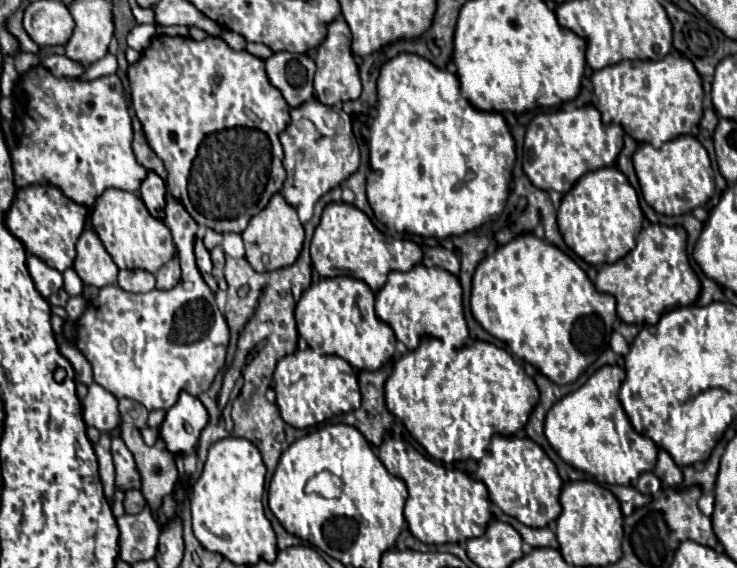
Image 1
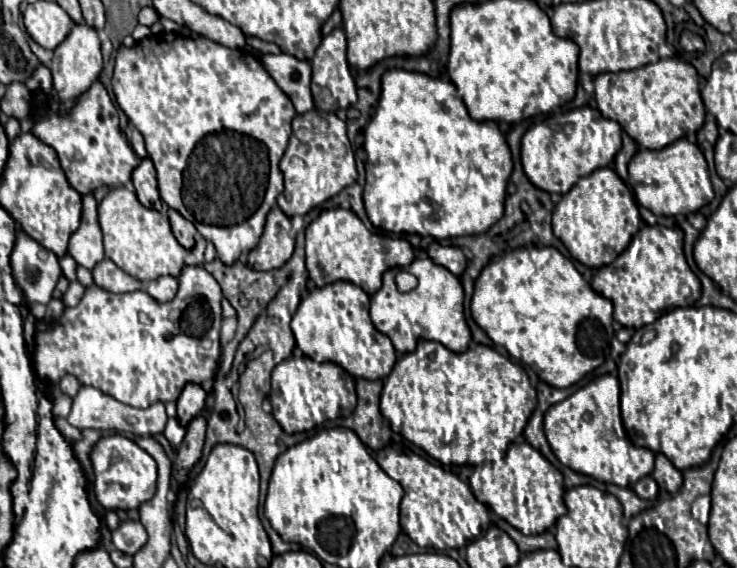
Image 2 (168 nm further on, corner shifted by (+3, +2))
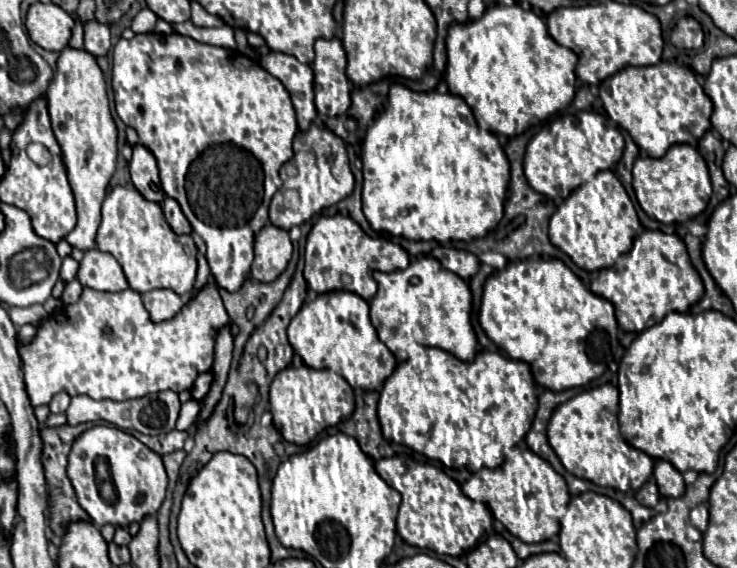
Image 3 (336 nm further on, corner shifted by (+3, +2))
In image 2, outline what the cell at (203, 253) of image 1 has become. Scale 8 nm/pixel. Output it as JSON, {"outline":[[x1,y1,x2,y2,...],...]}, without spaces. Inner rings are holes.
{"outline":[[170,210,170,226,174,230,174,236,178,238,178,242,186,248,186,250,192,250,196,240,196,230,194,226,190,226,190,222,186,222,186,218,182,218,180,214,174,214,174,210]]}

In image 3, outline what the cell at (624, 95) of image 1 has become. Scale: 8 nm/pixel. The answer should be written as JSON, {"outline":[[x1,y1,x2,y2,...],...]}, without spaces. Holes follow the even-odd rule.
{"outline":[[660,62,656,66,626,66,626,68,622,68,620,72,616,72,614,76,606,78,600,84,600,98,602,98,604,110,612,118,612,122,616,122,620,128,628,130,632,140,652,158,662,158,662,154,666,154,666,150,674,144,690,144,696,148,698,140,710,128,710,116,714,110,710,96,702,90,696,76,688,68,668,64,668,62]]}

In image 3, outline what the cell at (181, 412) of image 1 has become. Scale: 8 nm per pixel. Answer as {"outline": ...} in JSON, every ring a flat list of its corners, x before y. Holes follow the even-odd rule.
{"outline":[[210,370,210,372,200,374,200,376,198,376,198,380,194,382,194,388,192,388,192,398,196,398,196,400,204,400,204,396,206,396,206,394,208,394,208,390,210,390,212,378,214,378,212,370]]}

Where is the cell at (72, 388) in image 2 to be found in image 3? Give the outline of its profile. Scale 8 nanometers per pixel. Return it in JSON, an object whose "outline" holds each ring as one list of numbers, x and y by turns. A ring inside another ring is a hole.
{"outline":[[60,392,60,394,56,394,56,396,52,398,52,402,50,402,50,412,52,412,52,414,66,412,68,404,70,404,70,396,68,396,66,392]]}

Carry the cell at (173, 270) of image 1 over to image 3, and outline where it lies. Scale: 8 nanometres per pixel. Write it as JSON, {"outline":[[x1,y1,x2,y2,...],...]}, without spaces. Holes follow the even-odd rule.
{"outline":[[150,290,142,294,142,300,152,322,166,322,174,318,184,306,182,296,174,294,172,290]]}

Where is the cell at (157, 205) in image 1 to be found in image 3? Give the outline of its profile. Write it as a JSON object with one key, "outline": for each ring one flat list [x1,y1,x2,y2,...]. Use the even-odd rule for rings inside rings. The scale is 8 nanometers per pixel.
{"outline":[[142,144,134,146,132,160,130,160,130,176,136,186,136,190,152,202,162,202,166,198,160,182,158,182,158,168,156,168,156,158,150,154,150,150]]}

